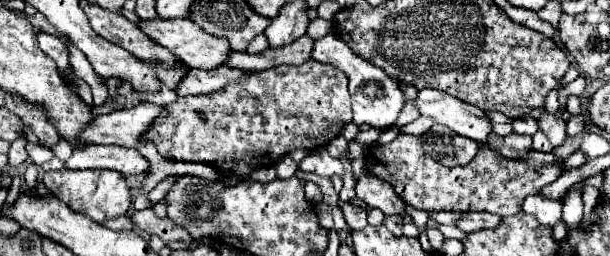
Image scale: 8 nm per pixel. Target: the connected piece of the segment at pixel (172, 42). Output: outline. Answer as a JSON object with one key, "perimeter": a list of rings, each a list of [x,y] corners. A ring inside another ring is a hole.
{"perimeter":[[[155,17],[149,21],[139,21],[137,25],[147,37],[151,37],[151,41],[155,41],[157,45],[163,45],[165,49],[169,49],[179,63],[187,65],[187,67],[197,67],[197,69],[215,69],[219,65],[223,65],[223,61],[229,55],[229,43],[223,37],[215,37],[205,33],[199,25],[195,25],[193,21],[167,21],[163,17]]]}

